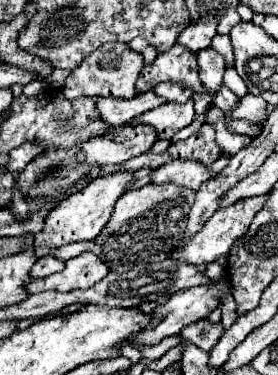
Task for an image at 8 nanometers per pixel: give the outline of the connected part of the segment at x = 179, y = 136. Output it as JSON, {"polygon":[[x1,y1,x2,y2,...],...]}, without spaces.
{"polygon":[[206,113,199,116,197,119,194,120,189,126,183,128,181,131,176,133,173,138,171,138,171,142,177,142,179,140,187,139,189,136,195,134,199,128,206,123]]}

